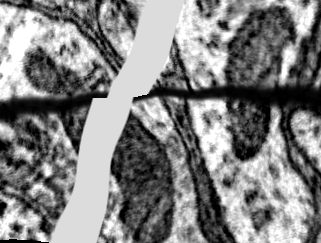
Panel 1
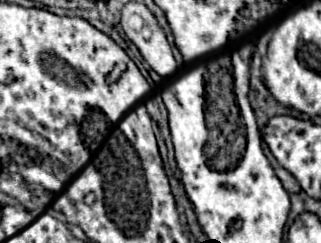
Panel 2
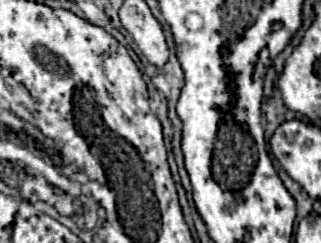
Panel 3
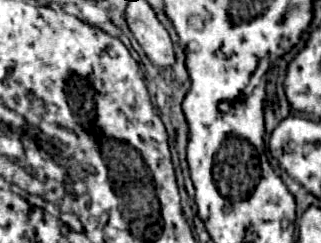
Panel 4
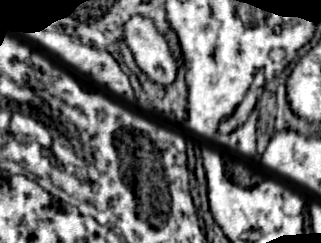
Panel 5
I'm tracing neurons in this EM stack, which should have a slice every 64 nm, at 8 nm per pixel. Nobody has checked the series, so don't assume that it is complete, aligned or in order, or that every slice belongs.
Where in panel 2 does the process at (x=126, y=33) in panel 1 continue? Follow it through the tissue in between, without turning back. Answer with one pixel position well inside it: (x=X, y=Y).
(x=138, y=23)

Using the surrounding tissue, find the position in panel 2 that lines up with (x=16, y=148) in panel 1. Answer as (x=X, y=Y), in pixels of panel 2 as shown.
(x=35, y=178)

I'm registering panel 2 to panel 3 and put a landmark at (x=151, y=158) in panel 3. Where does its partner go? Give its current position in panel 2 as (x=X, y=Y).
(x=146, y=152)

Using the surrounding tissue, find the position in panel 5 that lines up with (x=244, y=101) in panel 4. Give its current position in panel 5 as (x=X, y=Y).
(x=236, y=118)

